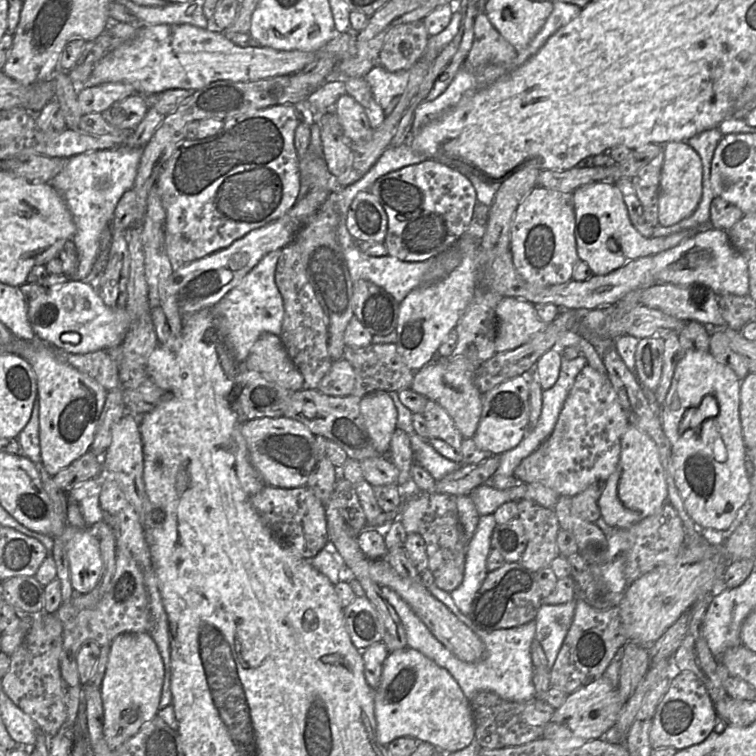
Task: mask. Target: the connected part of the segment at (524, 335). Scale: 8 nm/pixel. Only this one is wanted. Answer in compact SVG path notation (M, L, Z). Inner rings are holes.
M504 297L497 305L496 316L496 353L526 344L546 326L538 318L534 304L525 299Z

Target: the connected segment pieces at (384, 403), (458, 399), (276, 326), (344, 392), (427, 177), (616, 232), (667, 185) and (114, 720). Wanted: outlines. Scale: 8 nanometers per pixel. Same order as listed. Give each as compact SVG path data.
M381 390L366 394L360 400L360 412L375 449L386 456L397 429L397 409L392 398Z
M466 355L434 358L413 376L410 389L426 396L442 406L458 428L462 436L473 438L482 413L482 393L474 383L474 375L479 366Z
M282 249L266 254L239 282L209 309L223 344L237 363L243 362L261 336L268 332L280 335L284 318L282 296L275 284L275 270Z
M344 358L336 360L321 379L317 390L329 396L348 396L352 394L355 379L351 363Z
M433 159L390 172L368 190L387 214L387 253L404 262L428 260L455 246L467 232L477 202L468 178Z
M613 181L592 183L576 189L573 192L573 202L577 254L594 275L606 275L631 261L666 251L700 232L715 229L707 222L694 229L646 238L632 225L622 193Z
M668 142L664 145L659 190L659 224L672 226L692 215L702 197L703 167L699 154L686 142Z
M123 633L111 642L100 691L104 710L103 735L112 751L157 714L164 672L163 659L149 633Z

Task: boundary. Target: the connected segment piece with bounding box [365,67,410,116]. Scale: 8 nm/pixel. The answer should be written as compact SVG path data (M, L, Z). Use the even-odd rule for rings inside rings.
M375 67L365 76L376 103L384 110L384 115L392 113L392 105L389 105L393 98L400 97L407 88L410 72L399 71L388 72L382 67Z

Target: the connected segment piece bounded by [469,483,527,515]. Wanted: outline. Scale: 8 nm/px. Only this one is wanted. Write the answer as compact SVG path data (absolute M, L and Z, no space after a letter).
M518 483L512 488L500 490L488 484L477 486L469 494L480 515L493 514L502 504L526 497L527 484Z

